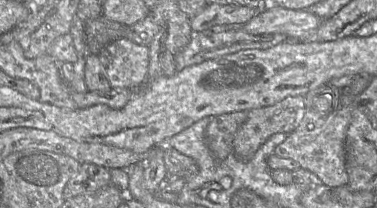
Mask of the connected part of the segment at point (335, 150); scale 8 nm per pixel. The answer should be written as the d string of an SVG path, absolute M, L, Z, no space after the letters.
M342 105L331 120L322 127L313 130L296 129L291 132L287 139L275 148L274 154L296 161L301 168L316 174L324 185L330 187L347 186L346 133L350 120L350 106Z

